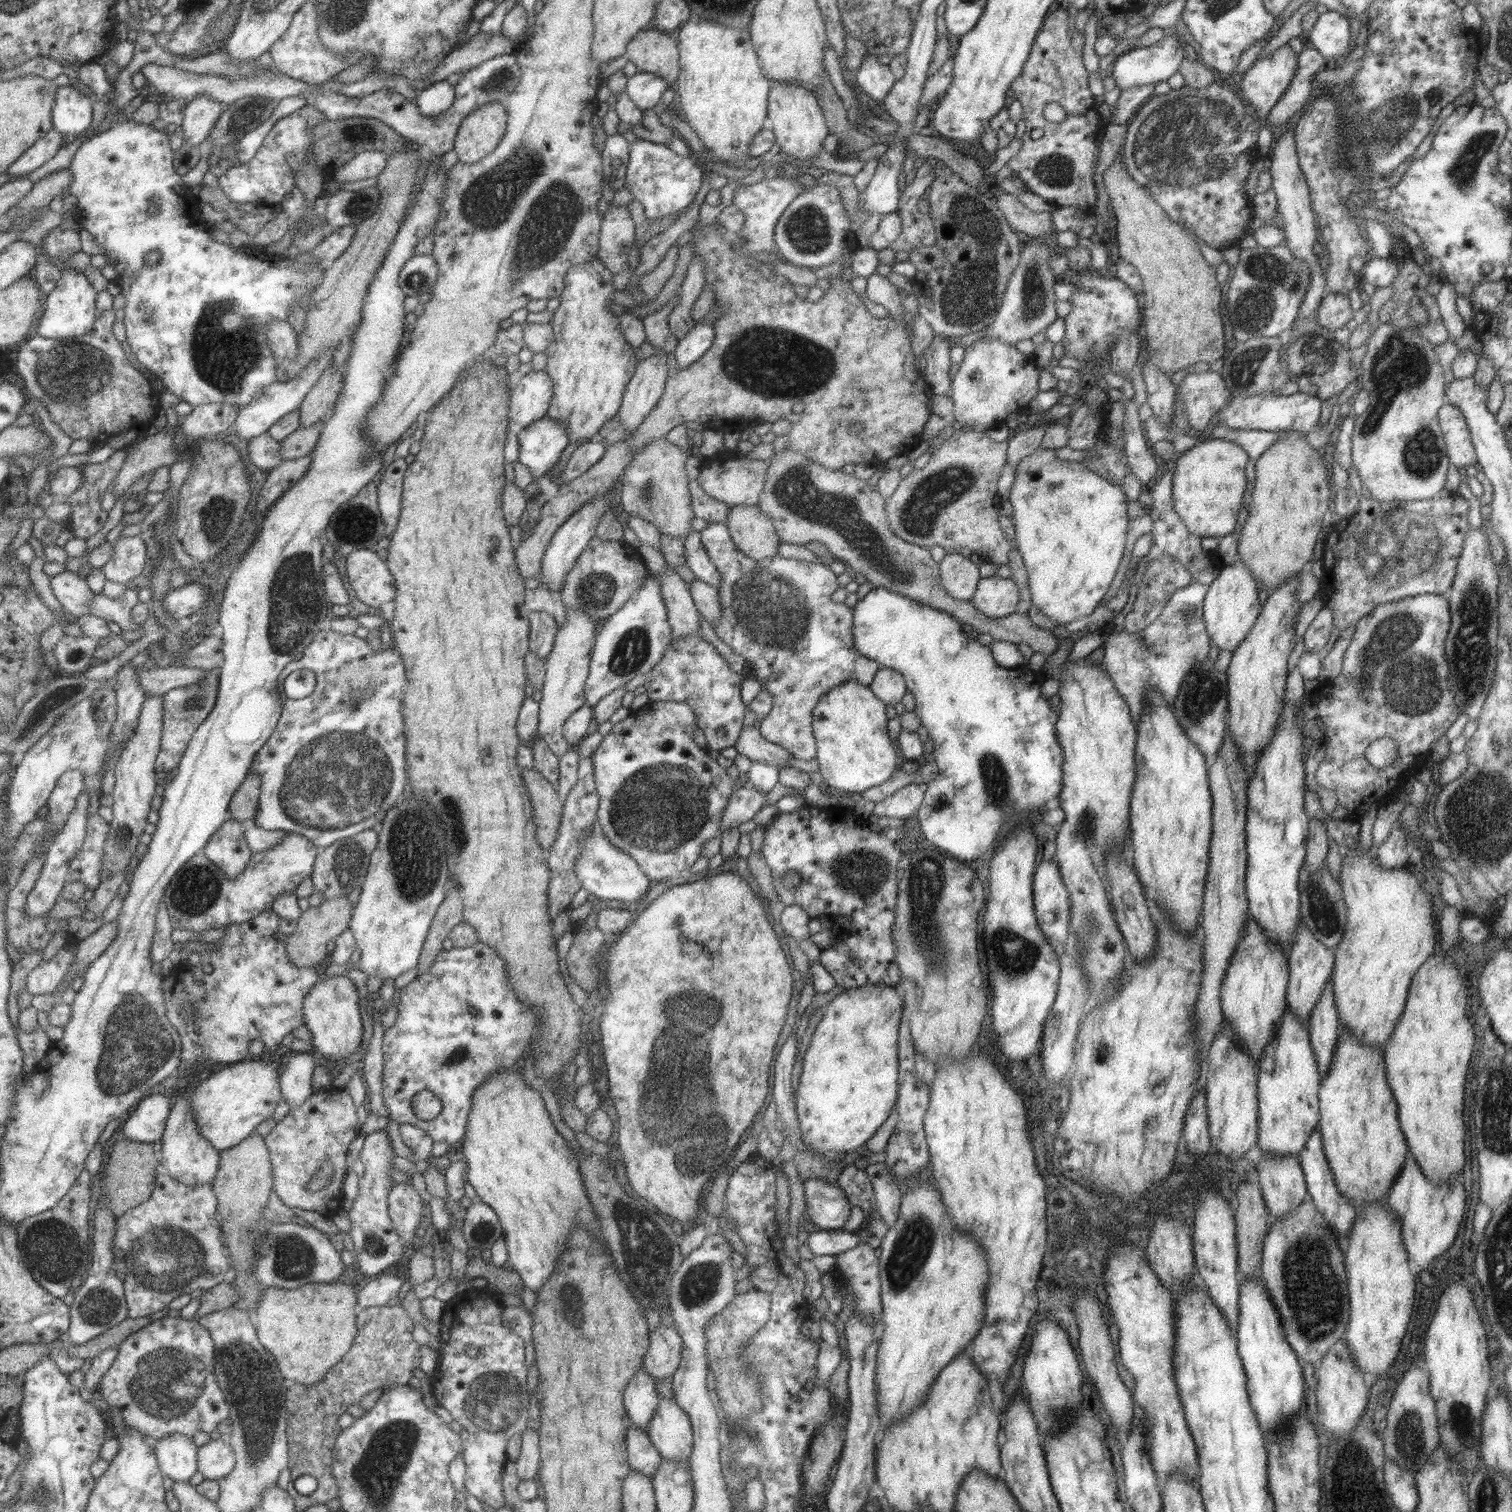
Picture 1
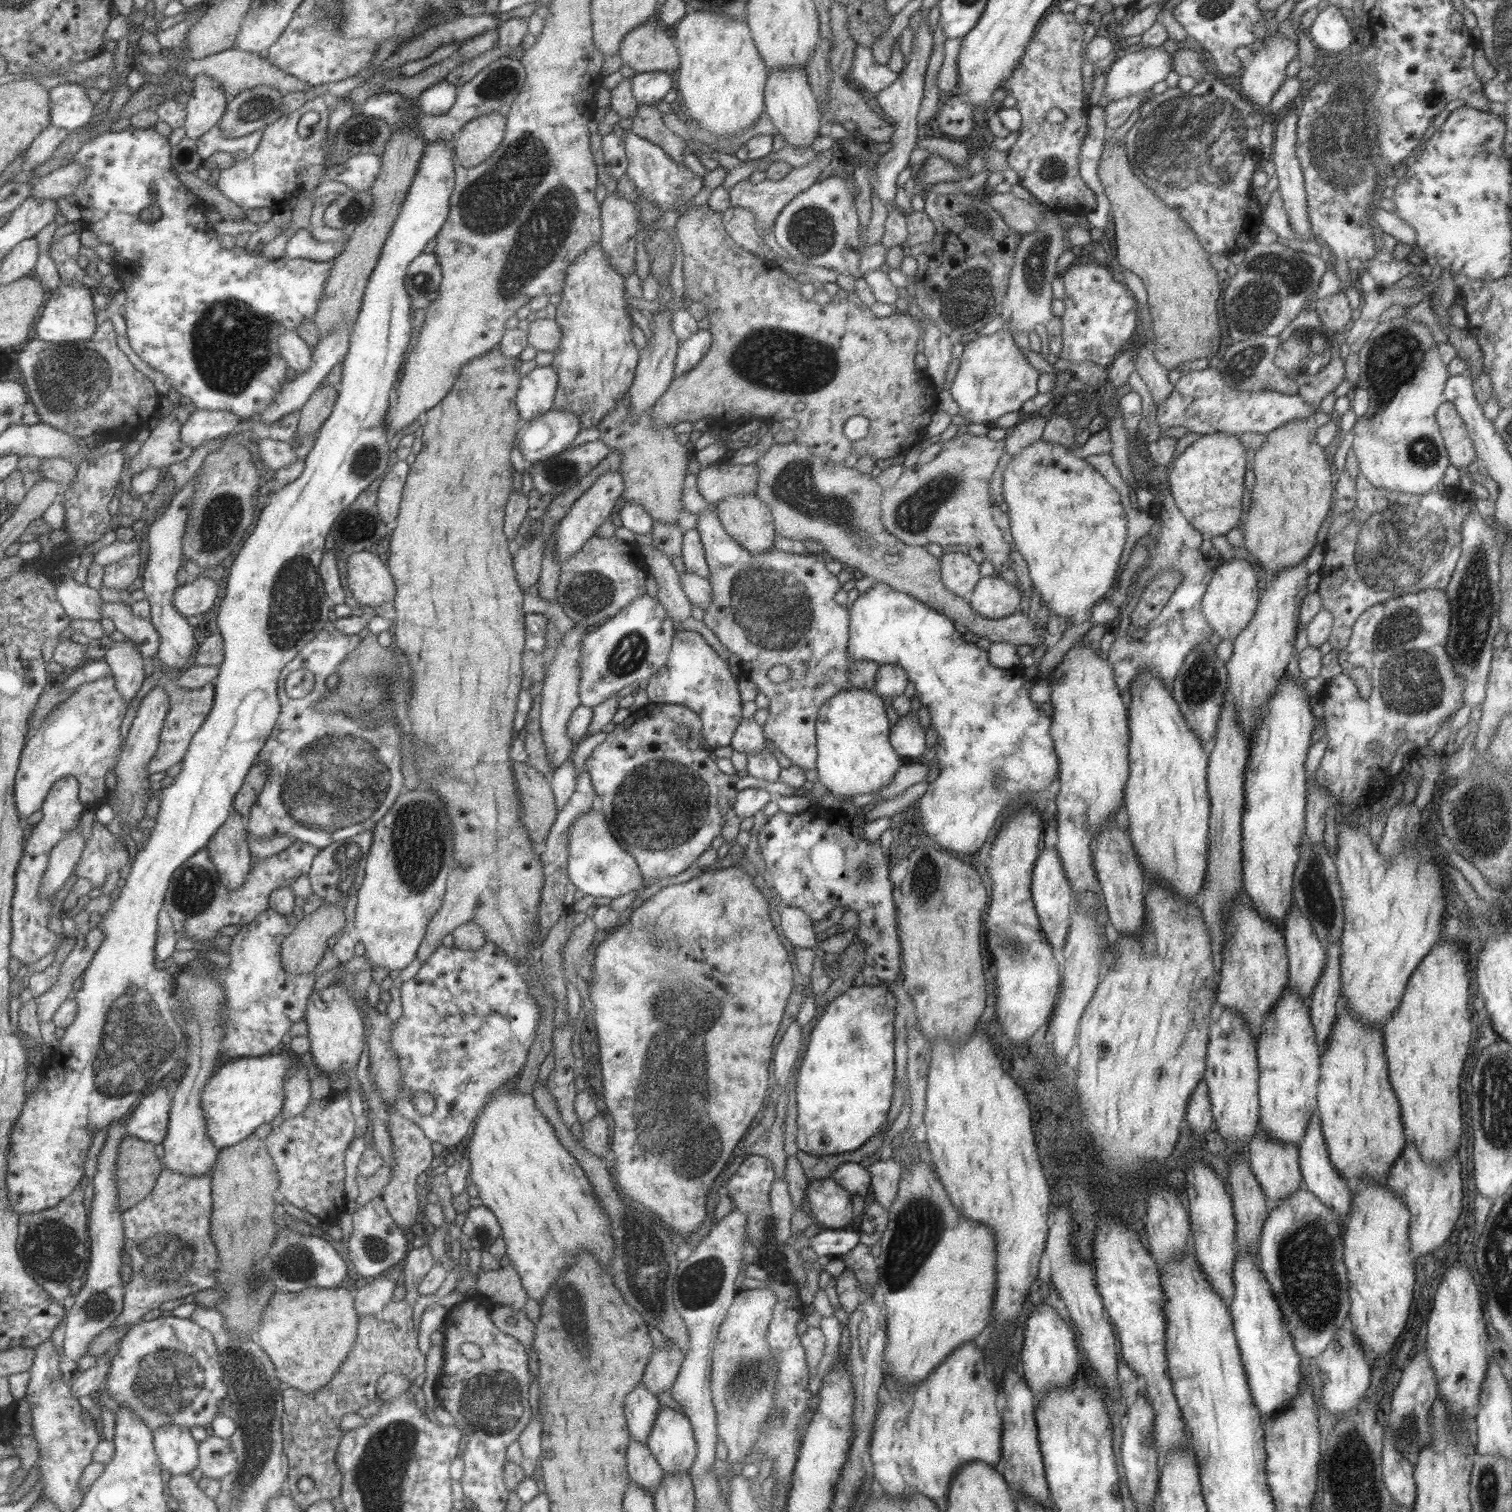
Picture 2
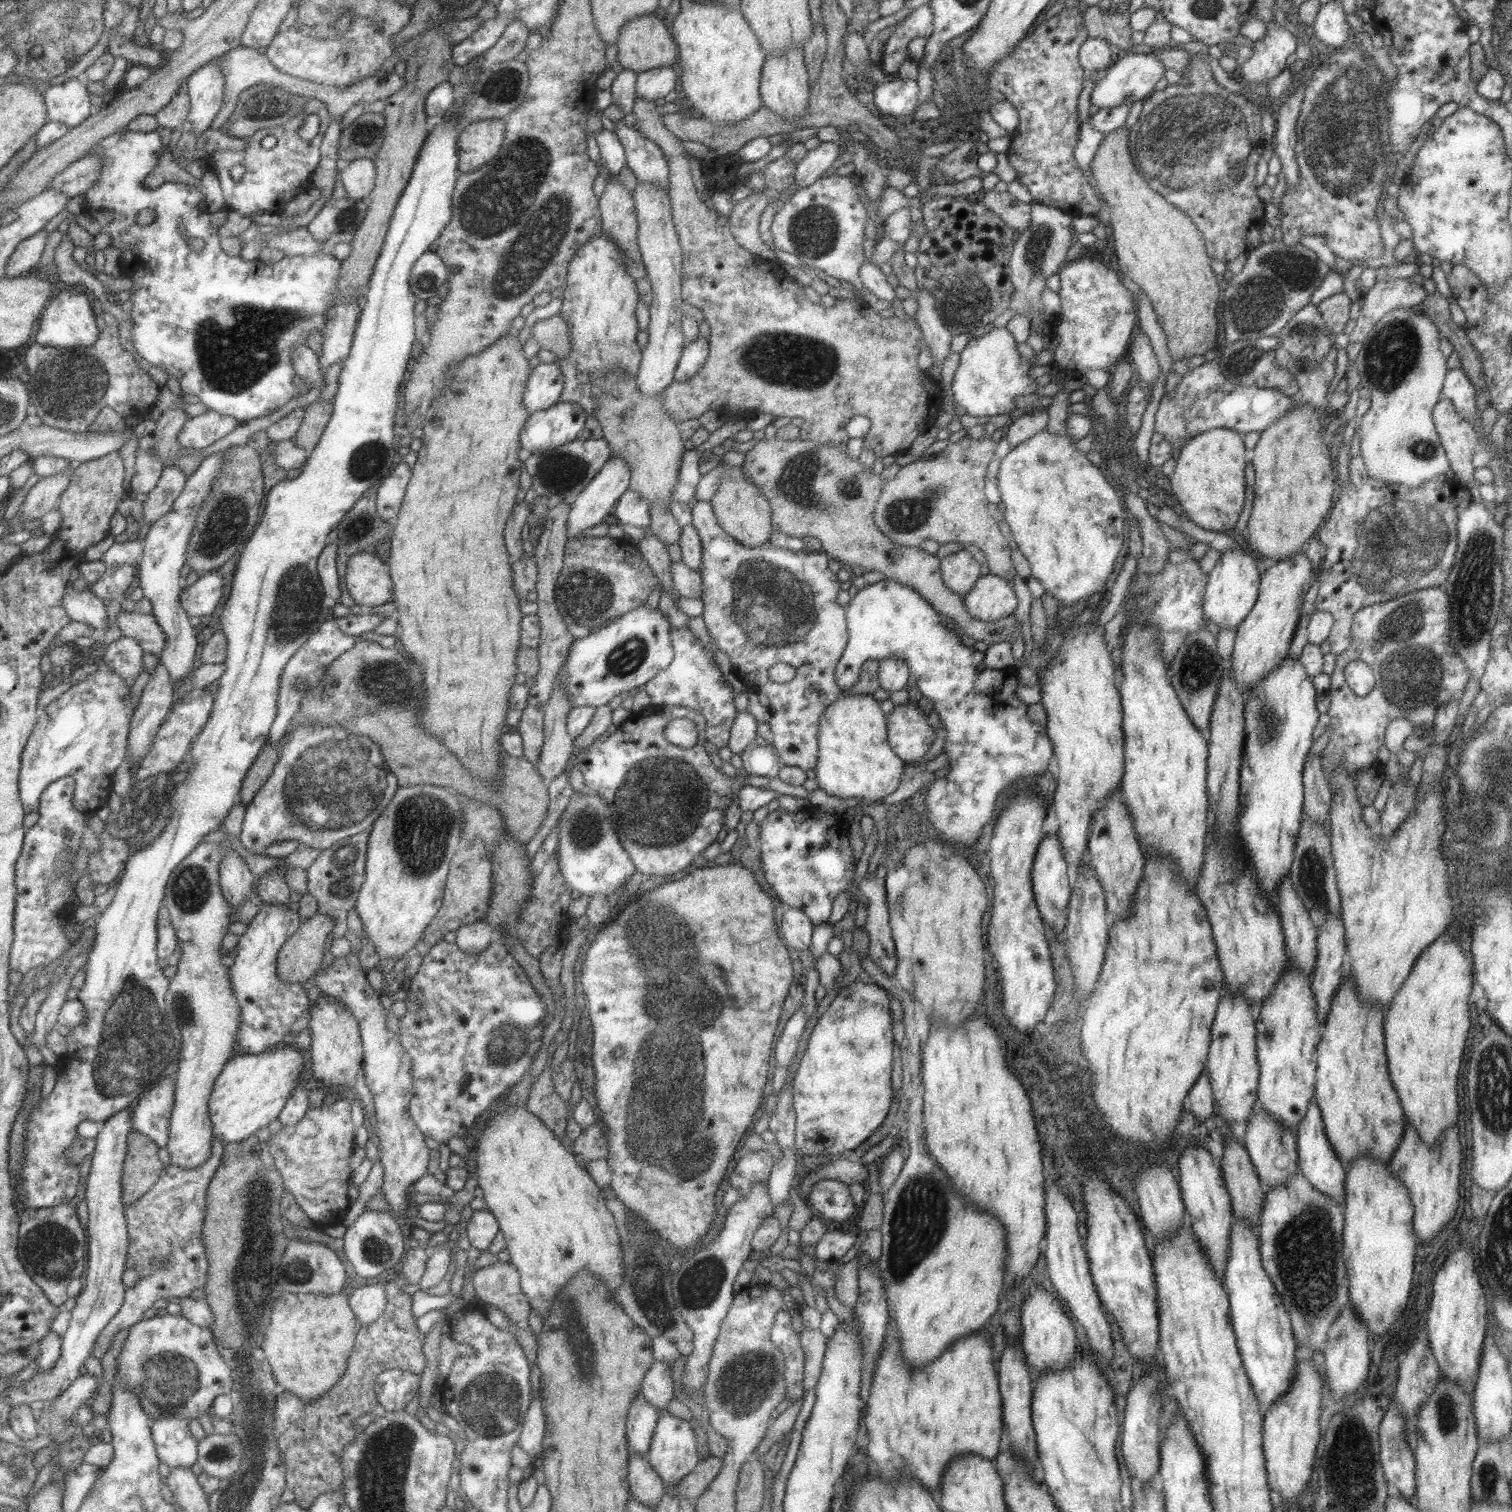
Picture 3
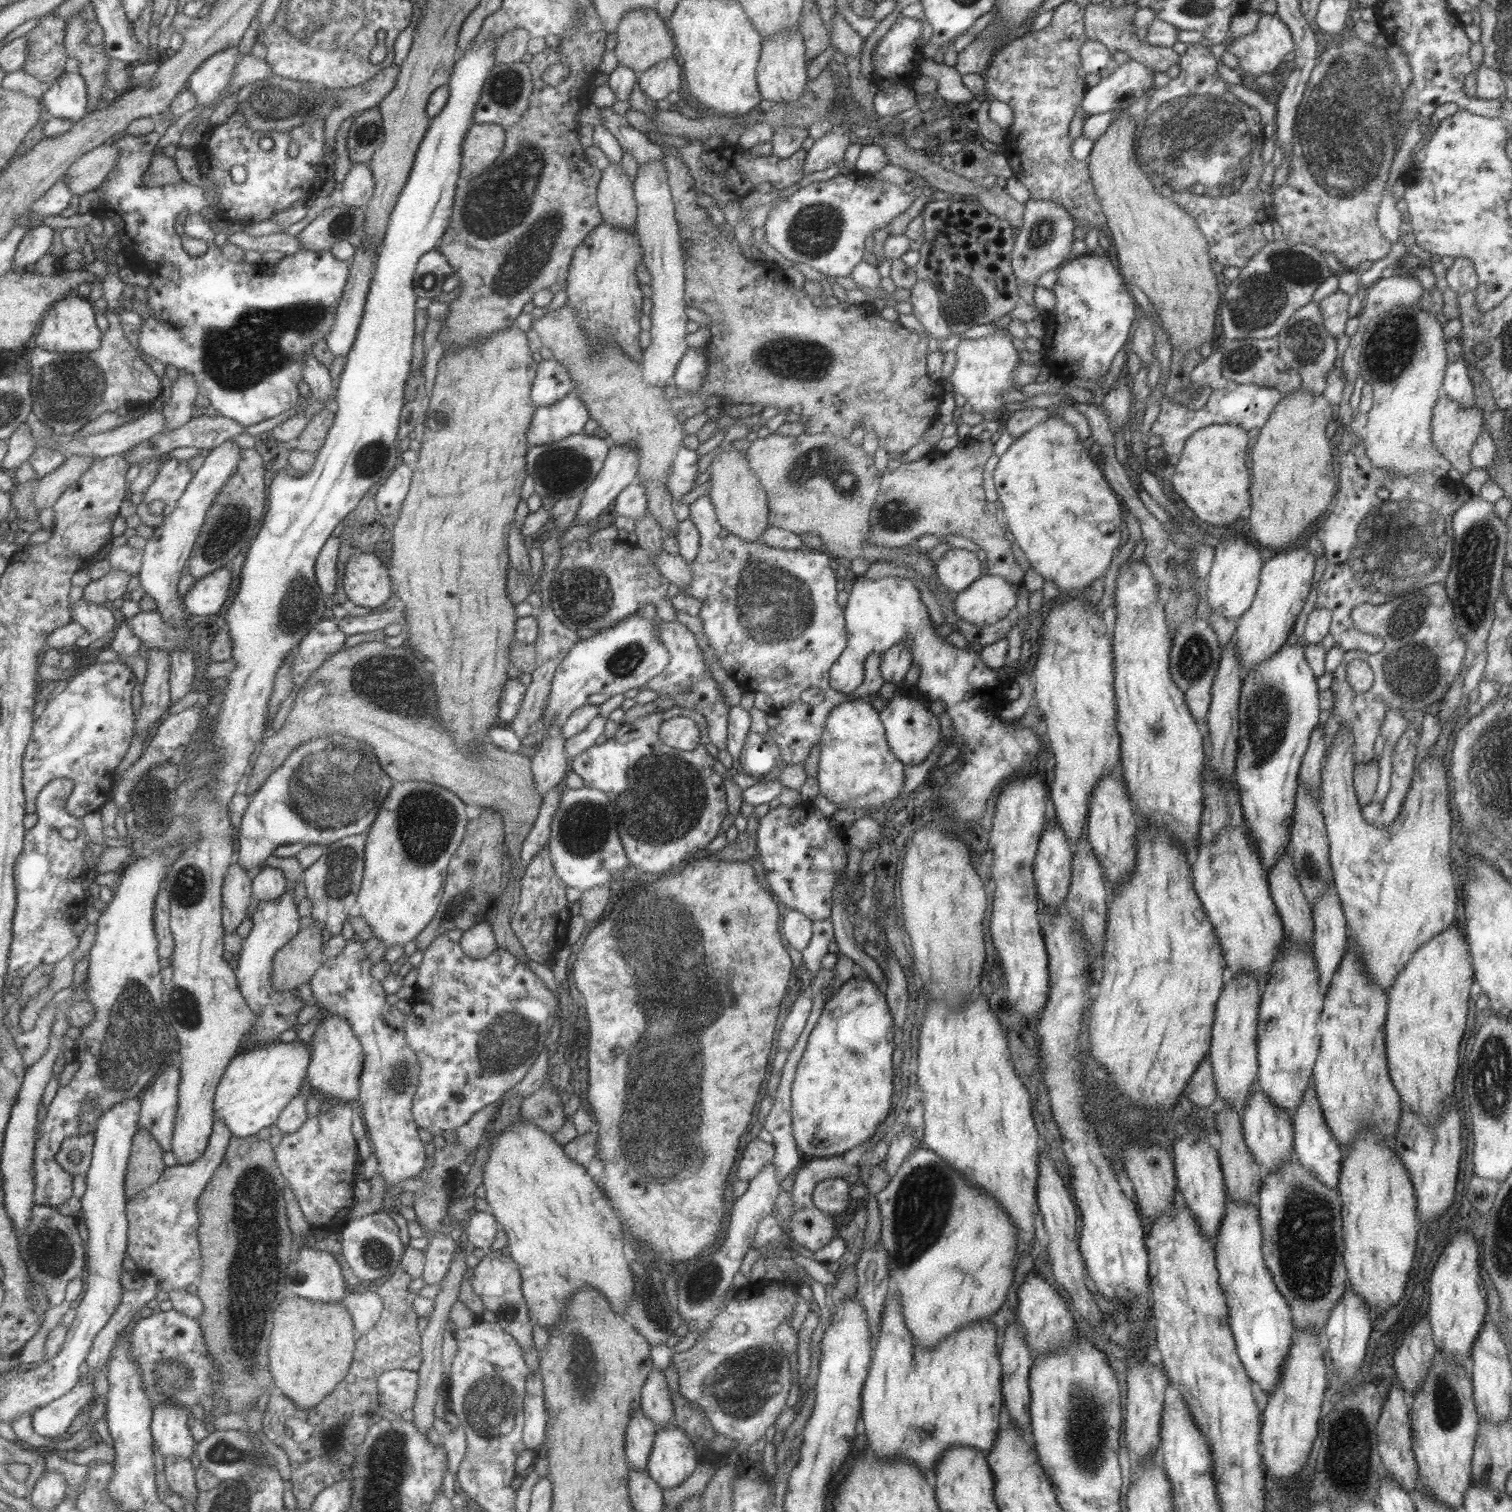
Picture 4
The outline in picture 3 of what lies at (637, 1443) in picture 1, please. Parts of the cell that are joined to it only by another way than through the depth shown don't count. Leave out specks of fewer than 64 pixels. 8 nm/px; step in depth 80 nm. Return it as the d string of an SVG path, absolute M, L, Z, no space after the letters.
M628 1455L628 1494L643 1506L654 1507L659 1502L665 1487L644 1456Z

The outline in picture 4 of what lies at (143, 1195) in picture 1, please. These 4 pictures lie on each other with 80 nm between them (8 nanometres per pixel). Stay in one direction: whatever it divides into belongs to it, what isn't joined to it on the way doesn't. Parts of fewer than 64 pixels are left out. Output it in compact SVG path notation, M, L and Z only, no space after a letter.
M147 1128L133 1138L132 1156L129 1160L126 1194L129 1200L153 1187L166 1173L167 1164L163 1160L165 1150Z

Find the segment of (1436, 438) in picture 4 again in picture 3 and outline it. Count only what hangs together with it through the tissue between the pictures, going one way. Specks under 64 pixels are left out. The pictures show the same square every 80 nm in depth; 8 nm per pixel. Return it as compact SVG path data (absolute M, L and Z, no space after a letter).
M1441 396L1433 407L1432 421L1450 469L1459 483L1472 481L1475 468L1471 465L1471 459L1478 445L1476 428L1464 419L1454 409L1453 403L1444 396Z

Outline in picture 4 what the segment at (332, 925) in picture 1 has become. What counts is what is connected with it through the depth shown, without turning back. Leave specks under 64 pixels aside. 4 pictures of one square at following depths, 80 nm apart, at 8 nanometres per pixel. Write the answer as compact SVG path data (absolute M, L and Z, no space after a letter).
M313 922L277 952L272 978L276 990L287 992L298 989L312 978L325 959L321 952L322 929L321 923Z

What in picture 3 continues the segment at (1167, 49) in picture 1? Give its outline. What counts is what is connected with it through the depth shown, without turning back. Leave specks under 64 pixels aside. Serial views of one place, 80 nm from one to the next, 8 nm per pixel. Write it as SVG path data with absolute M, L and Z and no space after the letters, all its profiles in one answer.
M1127 53L1106 69L1106 75L1094 83L1089 102L1097 108L1113 108L1135 102L1141 102L1152 91L1155 82L1163 76L1164 68L1150 54Z

